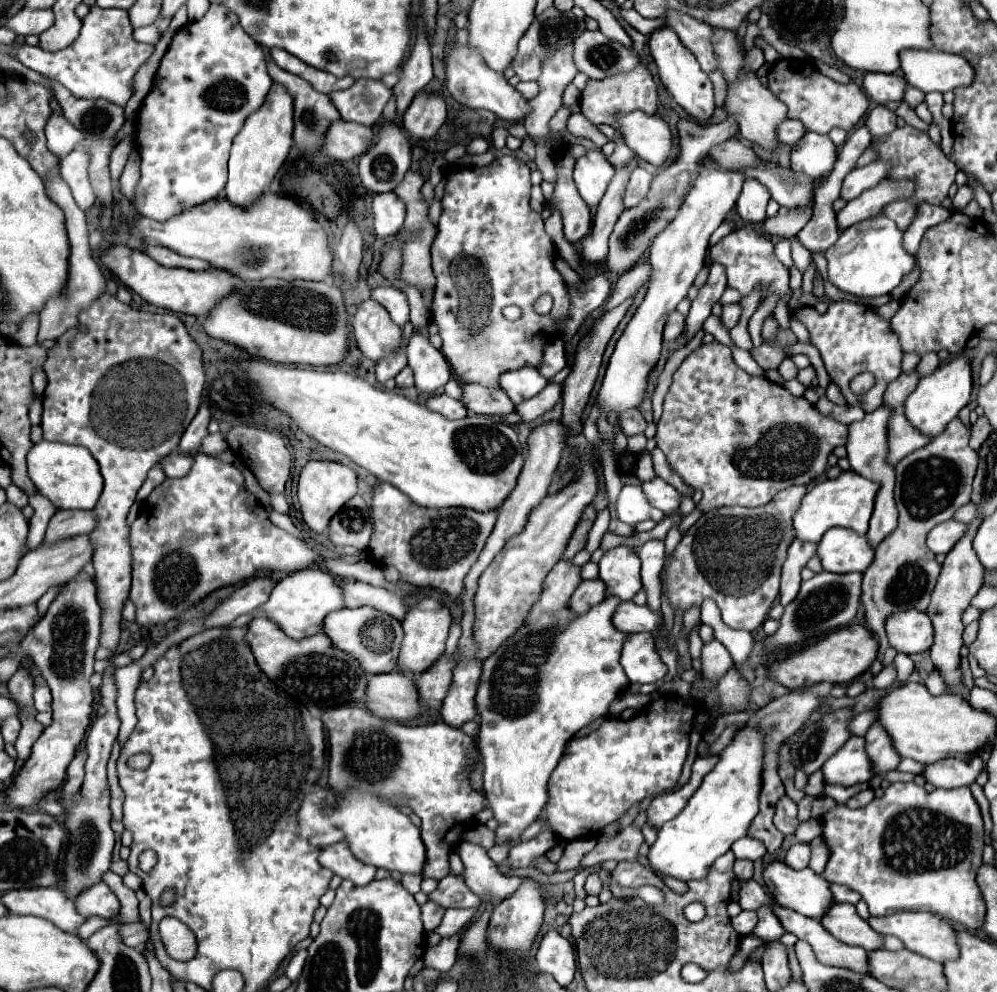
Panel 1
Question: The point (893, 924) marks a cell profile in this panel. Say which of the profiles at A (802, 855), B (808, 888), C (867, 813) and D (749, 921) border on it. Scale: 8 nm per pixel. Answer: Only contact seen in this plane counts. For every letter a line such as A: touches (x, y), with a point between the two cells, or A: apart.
A: apart
B: apart
C: touches (917, 910)
D: apart

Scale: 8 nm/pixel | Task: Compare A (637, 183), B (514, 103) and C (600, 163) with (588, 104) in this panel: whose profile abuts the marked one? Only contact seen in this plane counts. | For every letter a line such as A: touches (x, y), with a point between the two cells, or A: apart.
A: apart
B: apart
C: apart

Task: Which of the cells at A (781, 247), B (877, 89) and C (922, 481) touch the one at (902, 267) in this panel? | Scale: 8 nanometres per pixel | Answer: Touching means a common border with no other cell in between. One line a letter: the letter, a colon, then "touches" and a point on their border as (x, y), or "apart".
A: apart
B: apart
C: apart

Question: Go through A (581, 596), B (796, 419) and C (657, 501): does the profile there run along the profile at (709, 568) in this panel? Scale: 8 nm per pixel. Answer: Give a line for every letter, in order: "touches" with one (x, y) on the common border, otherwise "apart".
A: apart
B: touches (755, 506)
C: apart

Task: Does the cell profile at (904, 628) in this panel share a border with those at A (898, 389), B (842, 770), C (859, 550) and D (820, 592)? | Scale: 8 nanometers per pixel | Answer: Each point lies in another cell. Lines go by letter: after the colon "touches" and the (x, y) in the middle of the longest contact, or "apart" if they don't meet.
A: apart
B: apart
C: apart
D: apart

